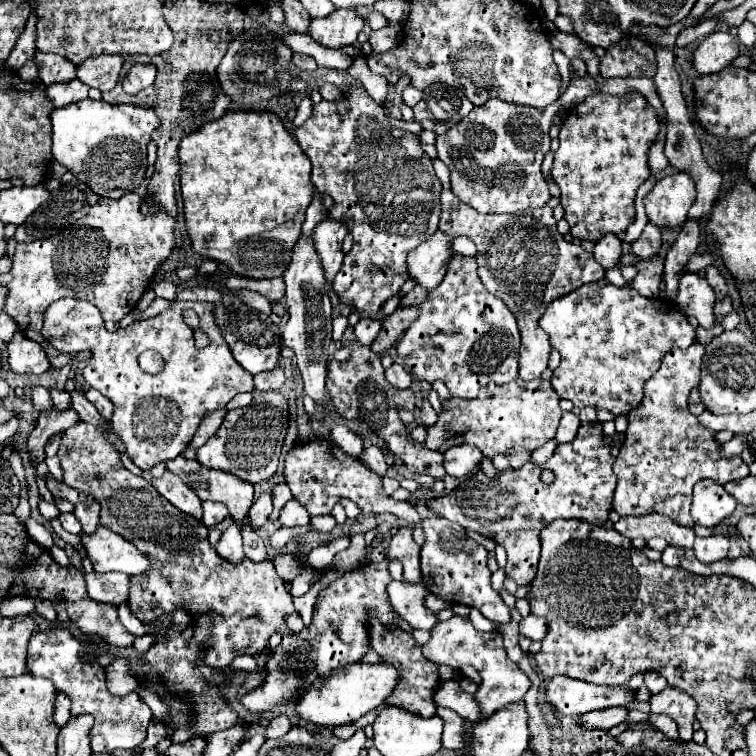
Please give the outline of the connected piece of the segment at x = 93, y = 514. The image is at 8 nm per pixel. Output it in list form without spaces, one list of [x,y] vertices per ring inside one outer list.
[[[88,499],[84,505],[74,507],[74,515],[82,523],[84,533],[94,533],[98,527],[98,513],[100,513],[100,503],[96,499]]]

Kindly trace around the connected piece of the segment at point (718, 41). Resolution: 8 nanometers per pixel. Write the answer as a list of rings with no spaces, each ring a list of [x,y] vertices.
[[[712,33],[694,51],[694,67],[702,75],[720,73],[740,55],[738,41],[730,33]]]

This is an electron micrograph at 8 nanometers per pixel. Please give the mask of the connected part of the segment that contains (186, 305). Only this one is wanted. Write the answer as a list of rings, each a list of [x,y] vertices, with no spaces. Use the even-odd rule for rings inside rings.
[[[72,297],[54,301],[44,313],[42,335],[59,352],[90,349],[94,353],[84,367],[84,381],[116,405],[112,427],[124,443],[128,457],[140,469],[150,469],[154,463],[178,457],[188,447],[206,411],[222,409],[234,395],[254,391],[254,377],[234,359],[216,323],[214,309],[214,303],[176,301],[172,309],[158,317],[134,321],[116,331],[104,327],[100,311],[92,303]],[[184,309],[194,309],[198,313],[198,327],[210,339],[206,347],[196,347],[194,329],[182,319]],[[146,349],[154,349],[164,357],[166,367],[162,373],[150,375],[140,369],[138,355]]]

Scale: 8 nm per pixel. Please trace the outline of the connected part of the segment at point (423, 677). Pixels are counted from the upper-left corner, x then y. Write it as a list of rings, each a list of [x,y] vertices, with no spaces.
[[[376,617],[368,619],[368,633],[370,633],[370,647],[382,657],[384,663],[392,665],[400,675],[398,677],[400,683],[394,687],[394,691],[386,699],[386,705],[396,705],[412,713],[420,713],[422,717],[436,715],[436,703],[432,701],[432,685],[440,681],[438,667],[420,653],[420,645],[416,645],[414,637],[408,631],[390,629],[388,625],[382,625],[380,619]]]

